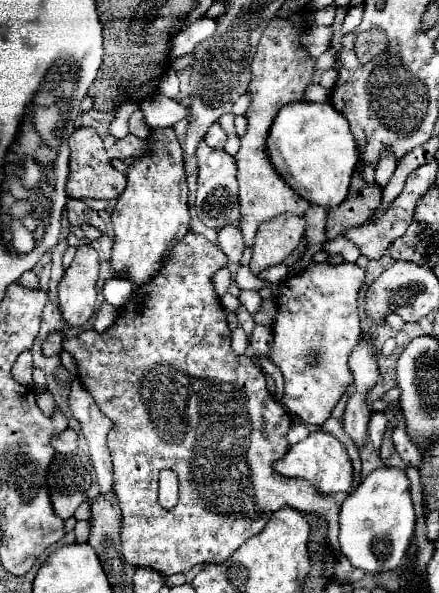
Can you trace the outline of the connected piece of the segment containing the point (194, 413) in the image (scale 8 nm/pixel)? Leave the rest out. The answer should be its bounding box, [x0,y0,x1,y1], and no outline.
[63,231,341,577]

